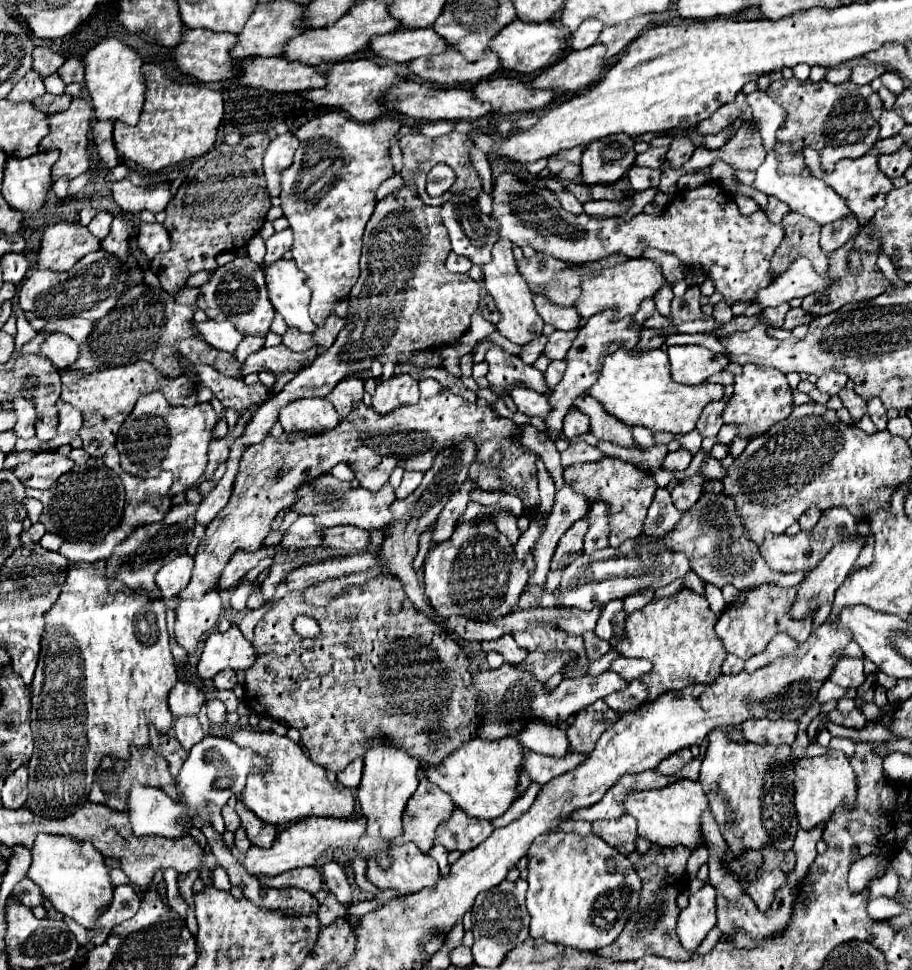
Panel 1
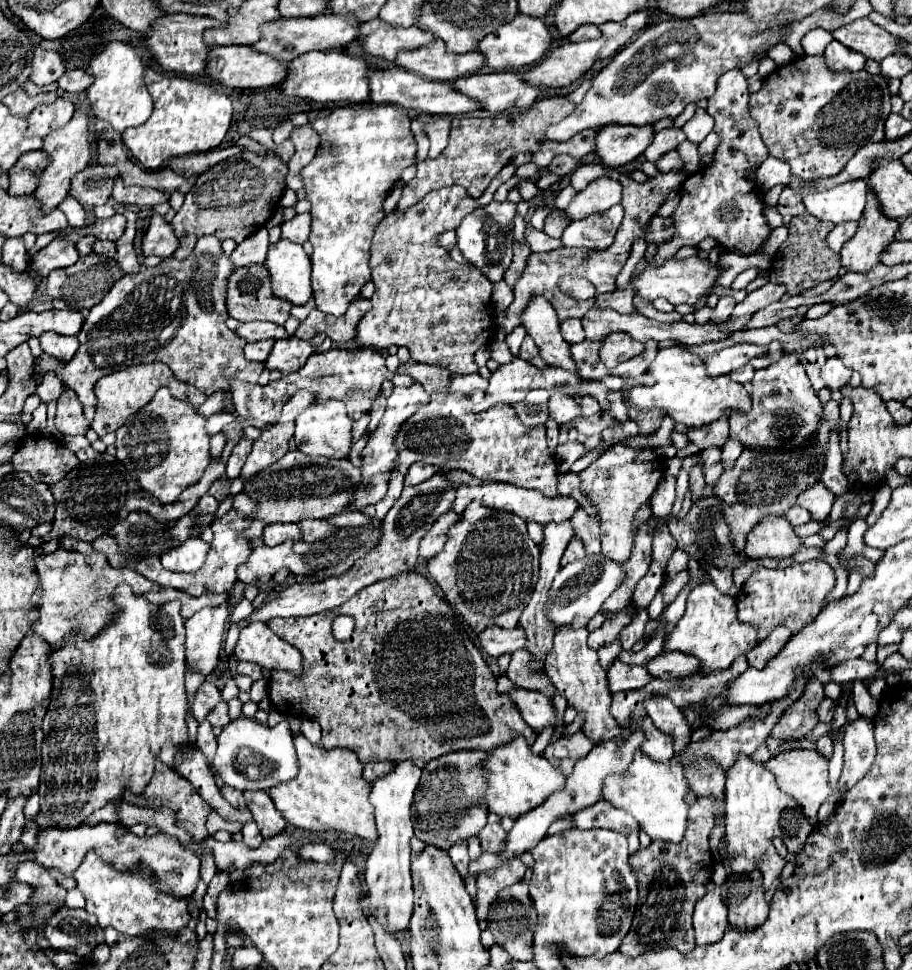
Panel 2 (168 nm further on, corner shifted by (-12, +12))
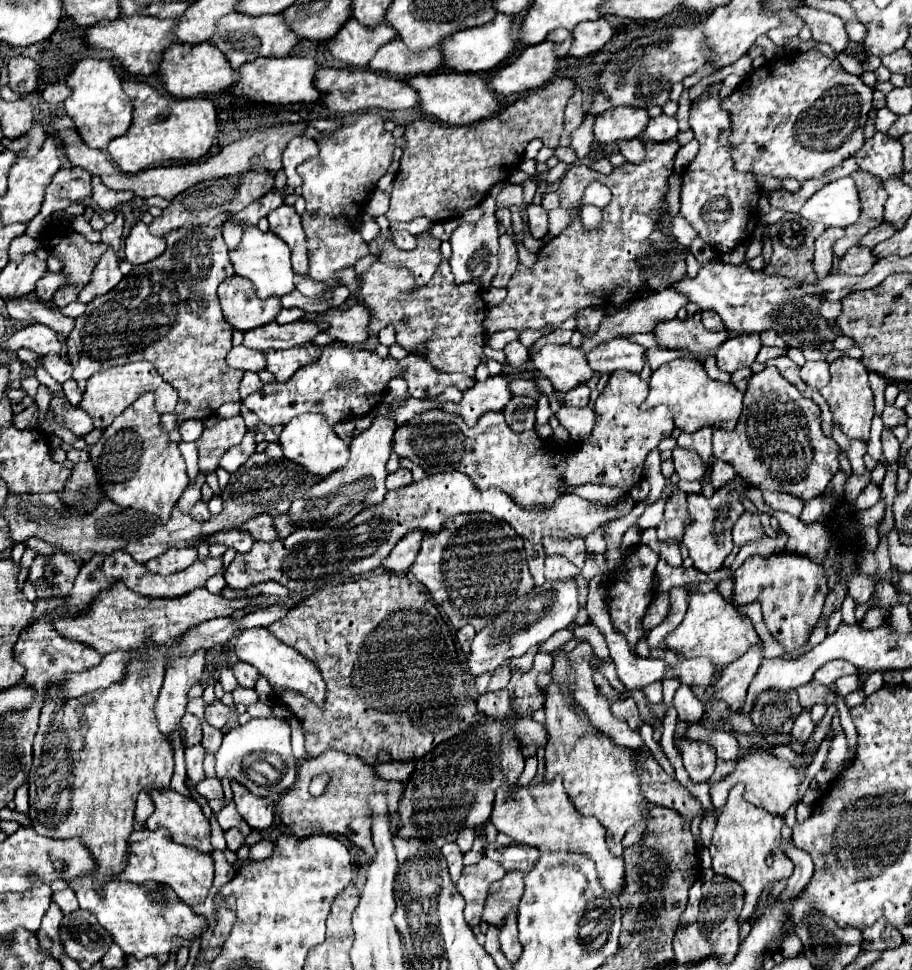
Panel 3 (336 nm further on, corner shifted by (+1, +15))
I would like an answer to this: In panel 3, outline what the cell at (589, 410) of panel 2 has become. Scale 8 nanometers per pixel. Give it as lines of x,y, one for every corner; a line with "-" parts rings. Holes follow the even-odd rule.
576,386
576,388
572,388
572,392
566,392
562,396
562,402
566,406
584,408
584,406
588,406
588,396
590,396
590,388
588,386

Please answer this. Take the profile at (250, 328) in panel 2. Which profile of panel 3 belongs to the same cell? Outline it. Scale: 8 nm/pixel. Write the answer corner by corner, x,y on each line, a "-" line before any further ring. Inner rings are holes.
278,322
264,324
260,328
252,328
244,332
244,346
246,348
258,348
258,350
268,350
268,348
292,348
296,344
304,344
308,340
314,340
318,332
322,332
326,324
310,324
310,322
292,322
280,326

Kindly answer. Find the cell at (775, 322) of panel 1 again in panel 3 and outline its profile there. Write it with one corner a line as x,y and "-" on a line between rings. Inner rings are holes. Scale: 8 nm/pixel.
768,330
768,332
762,332
762,346
780,346
780,348
786,348
786,342
778,336
776,330

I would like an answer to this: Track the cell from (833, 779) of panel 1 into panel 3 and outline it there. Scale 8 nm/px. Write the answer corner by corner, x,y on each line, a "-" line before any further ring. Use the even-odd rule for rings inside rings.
754,752
754,754
740,758
736,770
728,778
724,778
722,782
718,782
716,786
710,788
711,802
718,810
726,804
728,792
730,792
732,784
736,784
736,782
746,784
746,800
748,802
752,802
754,806
766,808
772,814
784,816
798,802
798,790
802,784
802,766
796,766
786,760
778,760
770,752

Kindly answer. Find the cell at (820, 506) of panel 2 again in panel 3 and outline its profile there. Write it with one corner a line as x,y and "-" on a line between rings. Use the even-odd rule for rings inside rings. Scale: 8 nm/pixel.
764,492
764,500
768,506
772,506
774,510
784,510
792,516
800,516
804,510
804,500
800,500
798,496
792,496
788,492

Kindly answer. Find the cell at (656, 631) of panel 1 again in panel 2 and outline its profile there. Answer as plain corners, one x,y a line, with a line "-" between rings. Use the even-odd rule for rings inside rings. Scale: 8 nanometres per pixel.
713,583
699,585
691,591
685,615
679,619
675,631
669,633
665,639
667,651
681,651
701,659
703,675
717,669
727,669
735,657
745,655
755,645
757,645
757,631
749,623
739,623
737,601
721,593

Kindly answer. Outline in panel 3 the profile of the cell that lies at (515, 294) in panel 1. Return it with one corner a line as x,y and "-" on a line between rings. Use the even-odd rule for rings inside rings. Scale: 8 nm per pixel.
544,344
538,350
530,346
528,354
532,366
544,374
558,392
568,392
594,374
586,362
584,352
570,344

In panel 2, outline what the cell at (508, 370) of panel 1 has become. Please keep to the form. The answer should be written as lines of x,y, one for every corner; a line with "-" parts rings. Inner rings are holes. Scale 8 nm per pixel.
515,357
511,363
507,365
501,365
489,379
489,387
485,391
485,399
473,409
473,411
487,411
495,405
517,405
519,401
525,399
525,395
533,389
557,389
557,387
565,387
565,389
579,389
579,395
593,395
599,403
601,403
601,409
607,411
609,403
607,403
607,393
609,389
603,385
603,383
587,383
585,379
581,379
579,375
573,375
571,371
561,371
559,367
545,367
545,369
537,369
535,365
523,361
521,357

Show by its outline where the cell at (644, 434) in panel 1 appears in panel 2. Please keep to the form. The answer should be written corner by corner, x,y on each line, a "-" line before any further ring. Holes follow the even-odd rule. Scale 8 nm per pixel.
611,391
608,395
608,401
610,403
610,408
607,411
609,416
617,419
620,422
629,420
627,408
621,391

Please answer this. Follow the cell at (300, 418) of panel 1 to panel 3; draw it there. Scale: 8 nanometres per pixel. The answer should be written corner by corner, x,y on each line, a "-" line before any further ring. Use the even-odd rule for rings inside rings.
304,414
292,418
280,432
280,446
288,460
304,466
308,472
318,476
328,476
348,462
348,444
338,438
326,416
320,414

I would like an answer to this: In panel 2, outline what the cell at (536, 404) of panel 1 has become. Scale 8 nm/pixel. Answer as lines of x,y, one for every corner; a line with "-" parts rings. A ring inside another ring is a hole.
555,395
549,399
549,413
559,425
567,425
567,423
573,423
583,417
579,403
575,399
563,397
563,395

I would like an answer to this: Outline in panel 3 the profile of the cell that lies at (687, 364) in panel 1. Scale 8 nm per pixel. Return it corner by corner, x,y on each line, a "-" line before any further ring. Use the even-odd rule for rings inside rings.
732,336
720,346
720,352
716,354
716,366
732,374
738,368
750,366
760,348
760,336

